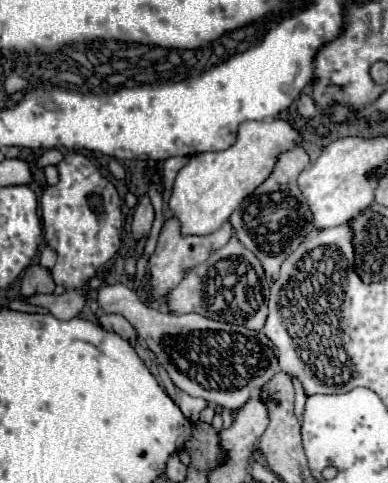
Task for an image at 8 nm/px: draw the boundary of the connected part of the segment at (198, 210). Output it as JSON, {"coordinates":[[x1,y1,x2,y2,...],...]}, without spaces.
{"coordinates":[[284,120,244,122,244,124,240,124,240,130,238,130,238,142,232,148,222,150,222,152,202,152,202,154,190,156,190,162,176,174,172,196,168,202,172,216,178,218,178,222,180,222,180,232,182,234,196,234,196,236,216,232,230,218,230,214,236,210,236,206,240,206,240,202,248,194,252,194,268,178,280,152,290,150,292,146,296,146,300,142,302,140,300,140,298,132]]}

